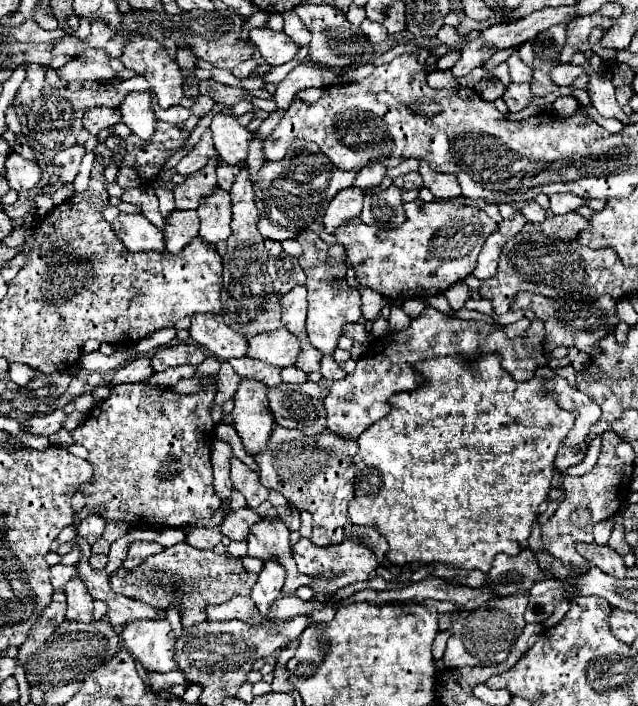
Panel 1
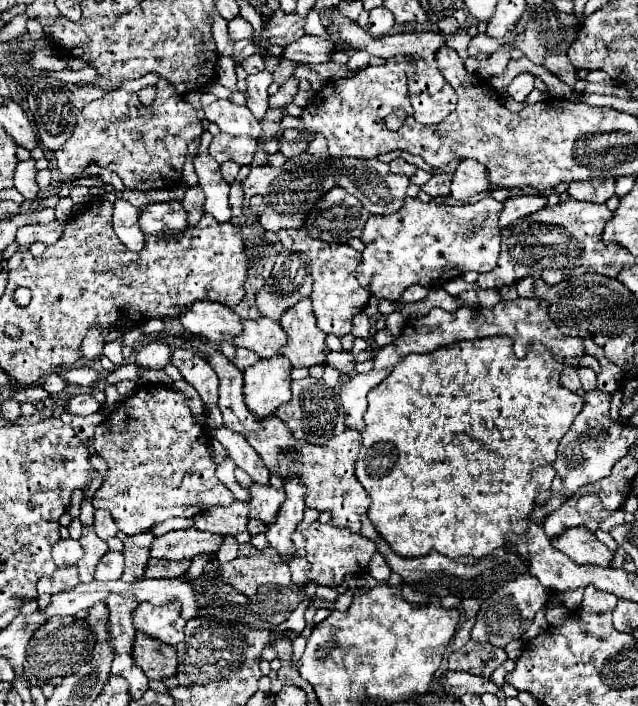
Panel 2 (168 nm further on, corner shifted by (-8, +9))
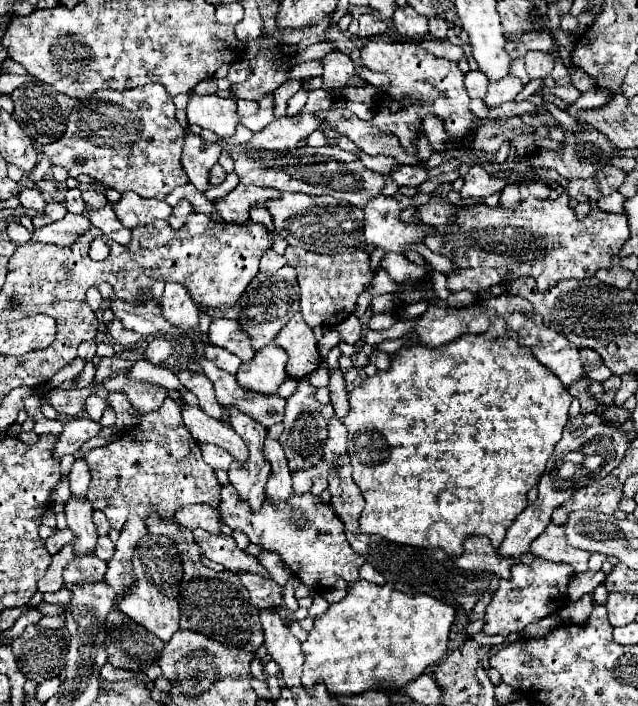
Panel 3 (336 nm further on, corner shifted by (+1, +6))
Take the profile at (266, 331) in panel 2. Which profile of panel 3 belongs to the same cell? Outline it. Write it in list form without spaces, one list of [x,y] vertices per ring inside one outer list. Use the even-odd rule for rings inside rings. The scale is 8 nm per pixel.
[[[213,319],[207,333],[209,341],[217,347],[227,349],[229,353],[237,355],[241,361],[249,361],[253,357],[253,347],[249,345],[249,337],[237,329],[237,321],[233,319]]]

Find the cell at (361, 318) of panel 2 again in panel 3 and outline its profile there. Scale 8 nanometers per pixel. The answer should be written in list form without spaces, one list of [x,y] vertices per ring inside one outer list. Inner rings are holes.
[[[349,315],[345,321],[341,321],[341,323],[337,325],[337,331],[339,331],[339,335],[341,335],[341,339],[343,339],[345,343],[357,345],[357,343],[361,341],[361,331],[363,331],[363,327],[361,327],[361,321],[359,321],[355,315]]]

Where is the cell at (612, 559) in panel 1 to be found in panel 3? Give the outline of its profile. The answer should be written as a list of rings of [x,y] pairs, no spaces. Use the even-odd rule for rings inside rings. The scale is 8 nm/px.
[[[549,523],[545,533],[533,541],[531,553],[545,561],[569,563],[569,565],[573,565],[573,569],[577,573],[587,571],[587,561],[591,557],[591,553],[585,553],[583,549],[575,549],[575,547],[567,545],[565,537],[561,537],[561,527],[557,527],[555,523]]]

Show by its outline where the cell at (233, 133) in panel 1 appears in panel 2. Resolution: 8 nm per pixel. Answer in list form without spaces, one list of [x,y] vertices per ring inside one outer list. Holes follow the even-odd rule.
[[[216,100],[204,106],[204,114],[210,122],[218,124],[222,132],[230,136],[252,136],[258,138],[262,128],[246,106],[238,106],[230,100]]]

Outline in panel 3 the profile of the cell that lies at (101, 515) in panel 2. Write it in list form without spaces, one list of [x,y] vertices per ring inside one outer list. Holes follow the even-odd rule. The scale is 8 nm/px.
[[[95,511],[95,513],[93,513],[93,521],[95,521],[95,527],[97,527],[97,533],[99,533],[99,535],[109,535],[111,525],[109,525],[109,519],[105,517],[105,513]]]

